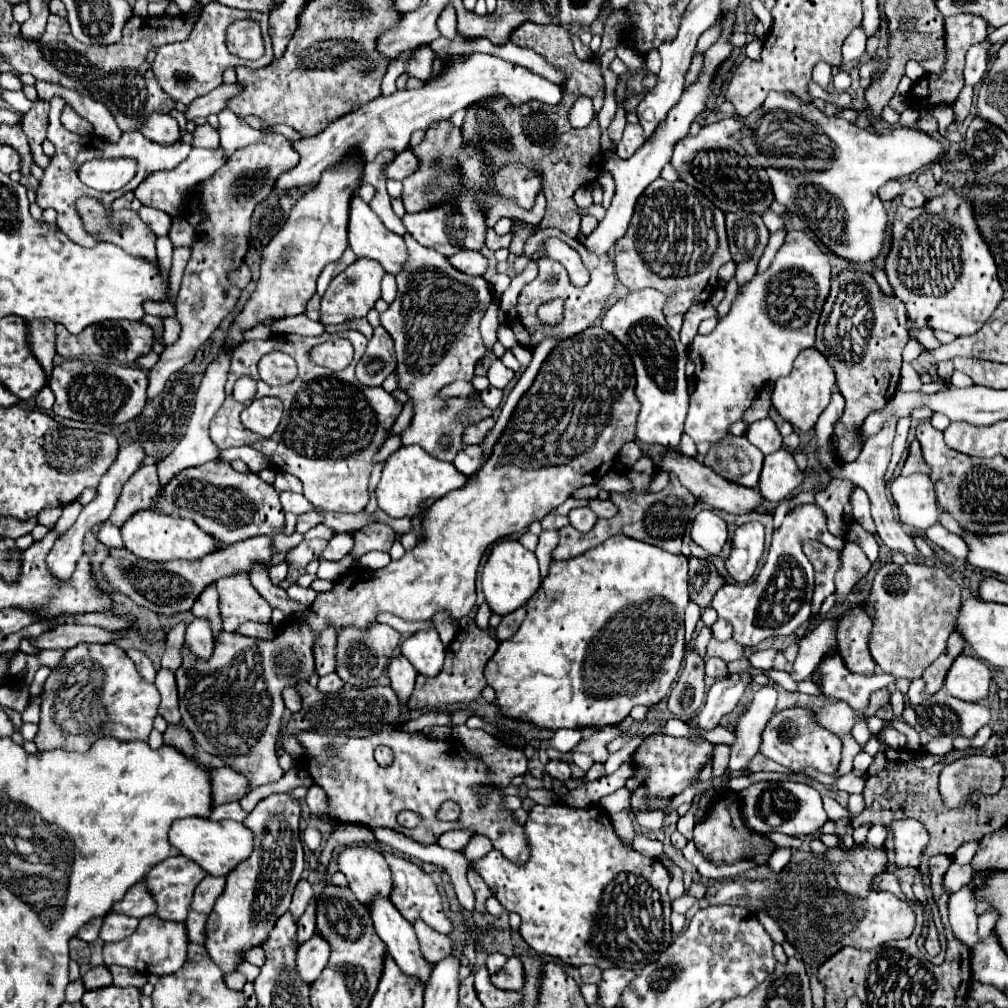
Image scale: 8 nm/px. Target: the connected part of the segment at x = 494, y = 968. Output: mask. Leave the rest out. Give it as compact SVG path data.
M490 954L488 958L486 958L486 966L488 966L488 970L490 970L490 974L496 974L498 970L502 970L502 966L506 964L506 956L504 954Z

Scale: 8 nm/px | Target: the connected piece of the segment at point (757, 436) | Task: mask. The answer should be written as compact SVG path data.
M764 418L764 420L758 420L754 422L748 432L746 432L748 440L762 450L762 454L772 454L776 452L778 448L782 448L782 436L776 428L776 424L770 420L770 418Z

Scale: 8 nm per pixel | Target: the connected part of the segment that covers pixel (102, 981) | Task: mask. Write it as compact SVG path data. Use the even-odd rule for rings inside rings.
M98 966L98 968L88 970L88 972L82 976L82 984L84 984L86 990L106 988L106 986L112 984L112 974L108 972L106 966Z

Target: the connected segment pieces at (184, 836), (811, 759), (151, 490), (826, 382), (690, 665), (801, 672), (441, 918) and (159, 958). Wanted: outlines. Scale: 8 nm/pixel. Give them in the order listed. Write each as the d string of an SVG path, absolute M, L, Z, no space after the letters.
M182 818L170 828L170 844L174 844L182 856L188 856L200 864L212 876L228 876L240 862L244 862L254 850L254 834L244 824L222 820L214 822L208 818Z
M792 706L788 710L776 712L761 734L759 752L792 772L804 768L816 768L824 774L836 774L840 764L842 744L838 744L838 740L834 740L830 732L818 726L810 712L812 708L808 706Z
M142 466L136 470L130 480L124 484L118 504L110 516L110 522L118 528L140 510L150 510L152 500L158 494L158 480L156 480L156 466Z
M808 348L800 352L798 358L794 360L792 372L786 378L776 380L772 394L772 408L800 432L810 432L816 426L820 414L828 408L834 384L836 378L828 360L816 348Z
M694 650L684 656L684 668L668 694L668 710L682 722L690 720L704 704L704 658Z
M824 620L808 636L800 640L800 652L794 662L792 678L796 682L810 680L814 668L820 664L822 656L836 650L836 626L834 620Z
M386 852L384 854L390 870L392 870L392 880L394 880L394 892L390 894L390 900L392 904L398 908L398 912L410 922L414 924L416 920L422 920L426 922L432 930L440 932L440 934L450 934L452 932L452 922L450 918L446 916L444 908L442 908L442 898L436 890L436 884L432 882L432 878L416 864L408 862L408 860L402 860L398 856L394 856L392 852Z
M146 916L139 921L138 928L132 936L120 942L104 944L104 964L118 964L134 968L140 974L166 976L178 972L186 962L186 928L182 922L158 920L158 916Z

